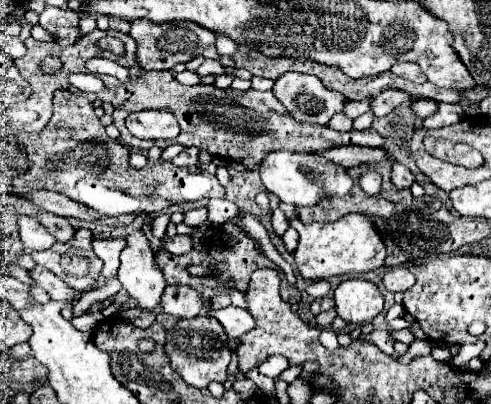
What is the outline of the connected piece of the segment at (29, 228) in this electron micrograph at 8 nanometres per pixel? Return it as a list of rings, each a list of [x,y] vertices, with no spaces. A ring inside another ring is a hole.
[[[26,215],[20,217],[18,225],[20,225],[22,243],[26,245],[26,249],[32,249],[32,251],[48,249],[52,245],[52,239],[46,235],[46,231],[36,225],[36,219],[24,219],[24,217]]]

